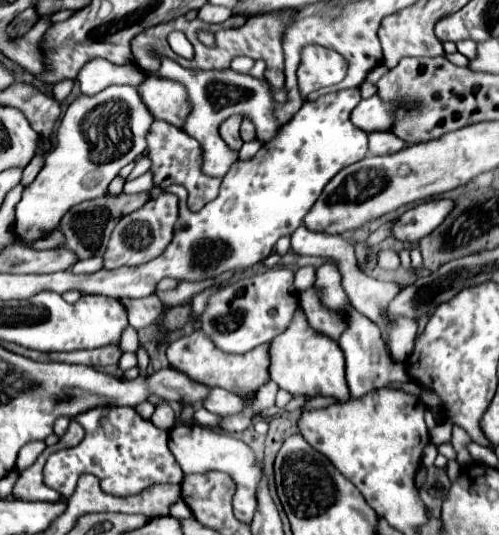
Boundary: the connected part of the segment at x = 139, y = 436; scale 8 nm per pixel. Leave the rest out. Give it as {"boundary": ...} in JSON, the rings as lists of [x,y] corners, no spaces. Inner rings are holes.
{"boundary":[[[96,407],[96,409],[90,409],[86,413],[72,417],[72,421],[80,423],[86,431],[82,443],[72,449],[62,449],[54,453],[44,467],[44,483],[56,489],[64,499],[68,499],[74,493],[76,481],[82,473],[96,475],[100,479],[102,489],[110,495],[136,495],[154,483],[180,483],[182,481],[180,465],[176,463],[176,459],[172,459],[170,449],[168,449],[168,433],[158,429],[152,421],[140,417],[132,407],[104,407],[104,409]]]}

